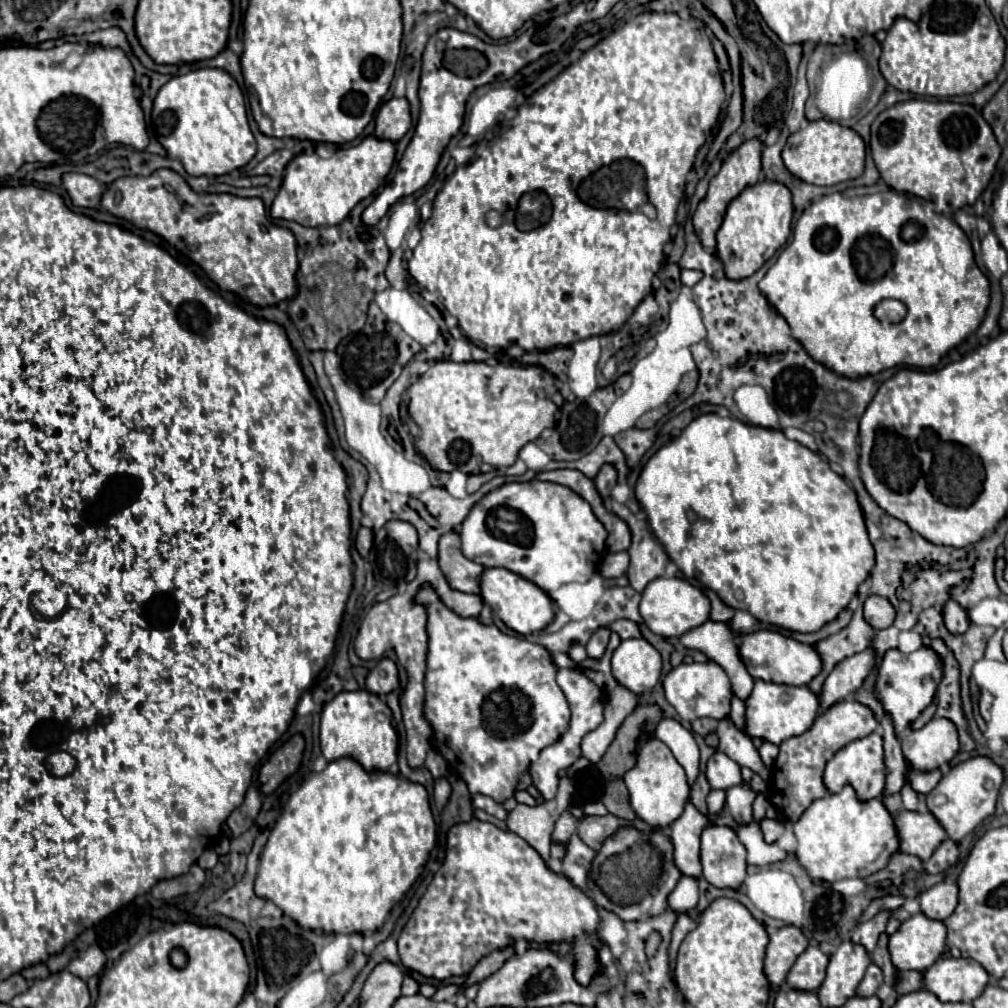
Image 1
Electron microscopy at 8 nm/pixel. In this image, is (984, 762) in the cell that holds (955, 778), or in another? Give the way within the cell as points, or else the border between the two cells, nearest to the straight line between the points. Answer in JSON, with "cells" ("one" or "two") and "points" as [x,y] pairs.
{"cells":"one","points":[[969,774]]}

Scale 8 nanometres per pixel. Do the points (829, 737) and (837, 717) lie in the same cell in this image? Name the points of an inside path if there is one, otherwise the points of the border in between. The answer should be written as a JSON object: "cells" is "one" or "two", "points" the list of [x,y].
{"cells":"one","points":[[831,727]]}

